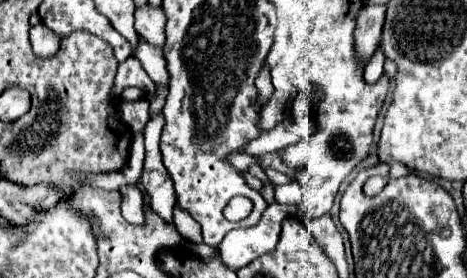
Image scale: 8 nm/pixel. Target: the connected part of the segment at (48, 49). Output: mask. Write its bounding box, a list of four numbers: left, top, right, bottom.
[30,23,60,59]

